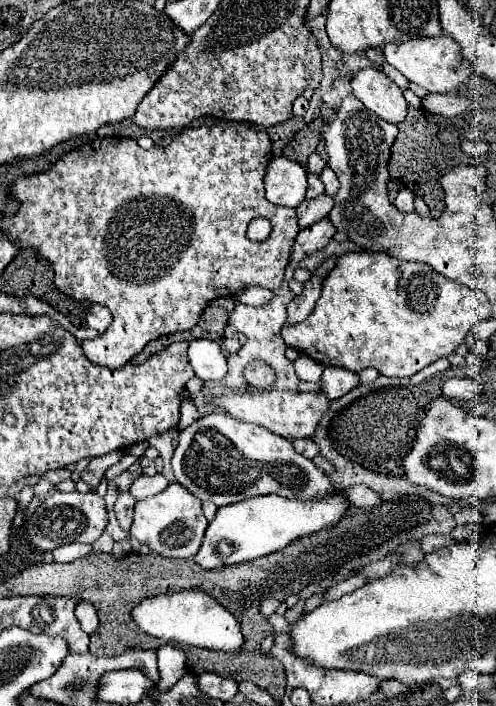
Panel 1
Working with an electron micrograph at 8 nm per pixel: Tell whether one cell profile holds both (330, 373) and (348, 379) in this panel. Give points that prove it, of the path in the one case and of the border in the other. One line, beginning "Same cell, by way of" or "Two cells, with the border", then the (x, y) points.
Same cell, by way of (339, 374)

